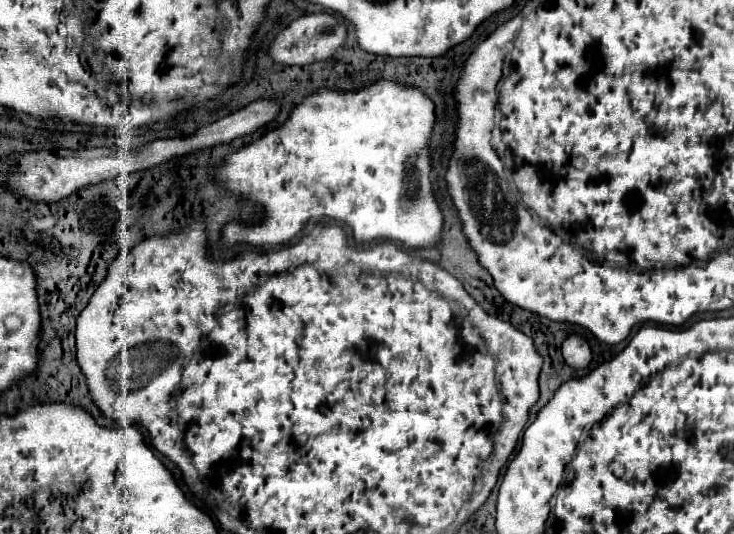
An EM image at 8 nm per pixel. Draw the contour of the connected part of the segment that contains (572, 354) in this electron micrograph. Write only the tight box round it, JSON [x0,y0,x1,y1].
[562,334,592,370]

